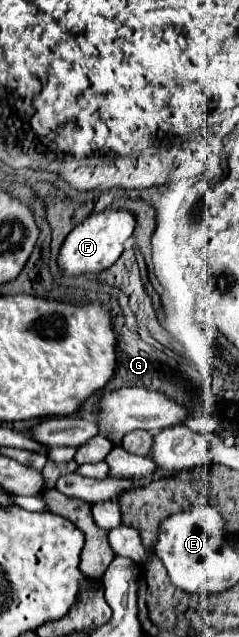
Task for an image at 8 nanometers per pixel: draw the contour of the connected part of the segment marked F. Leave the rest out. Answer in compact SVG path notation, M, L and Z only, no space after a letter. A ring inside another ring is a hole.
M104 209L86 217L72 233L64 239L60 249L58 263L66 275L82 275L82 273L100 273L116 263L116 259L124 251L124 241L134 233L136 219L126 209Z

